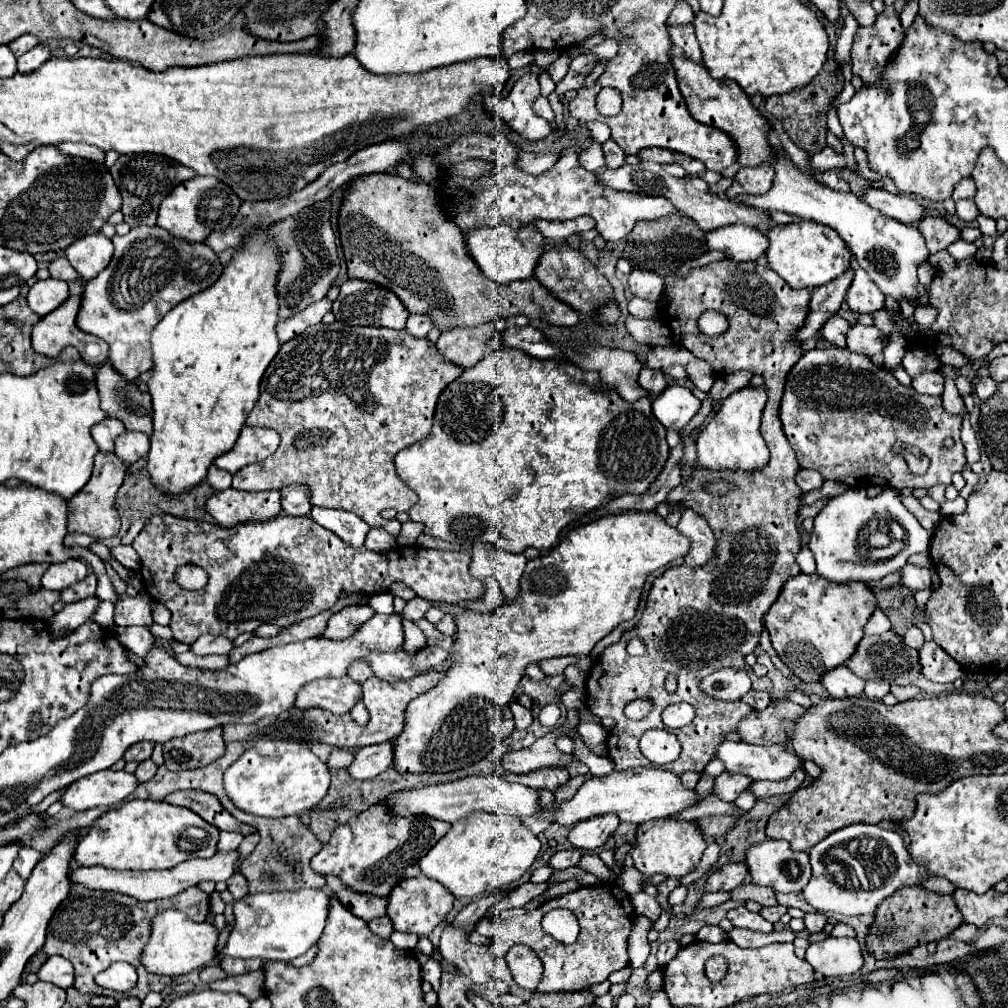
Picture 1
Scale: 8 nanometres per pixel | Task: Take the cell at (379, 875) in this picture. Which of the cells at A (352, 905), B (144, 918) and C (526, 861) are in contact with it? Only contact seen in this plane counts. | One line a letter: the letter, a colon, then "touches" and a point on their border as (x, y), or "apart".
A: touches (353, 889)
B: apart
C: touches (431, 847)

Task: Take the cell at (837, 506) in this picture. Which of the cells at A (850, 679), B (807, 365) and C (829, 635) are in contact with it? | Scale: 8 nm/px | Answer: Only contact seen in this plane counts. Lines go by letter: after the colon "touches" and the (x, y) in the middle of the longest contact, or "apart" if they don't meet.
A: apart
B: touches (856, 487)
C: touches (841, 583)

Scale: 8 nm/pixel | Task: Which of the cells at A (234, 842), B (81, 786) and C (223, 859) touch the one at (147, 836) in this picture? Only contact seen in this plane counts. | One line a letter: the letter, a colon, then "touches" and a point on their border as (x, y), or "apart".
A: touches (218, 841)
B: touches (118, 804)
C: touches (149, 869)

